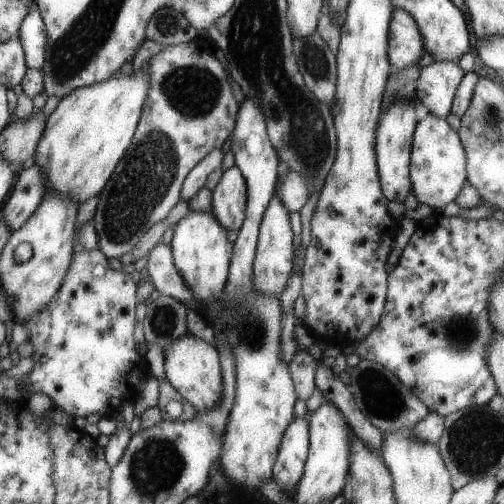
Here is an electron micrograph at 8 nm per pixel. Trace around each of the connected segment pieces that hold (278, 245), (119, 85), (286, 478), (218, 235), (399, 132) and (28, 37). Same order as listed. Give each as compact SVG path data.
M274 193L259 227L259 240L253 263L254 287L266 295L281 294L290 278L294 260L295 237L291 226L291 212Z
M143 65L130 76L124 76L118 70L106 81L76 88L62 98L56 110L47 118L43 138L38 142L35 153L35 162L45 174L45 194L50 190L72 194L80 203L99 196L131 146L150 90L151 72Z
M297 417L287 427L273 474L273 478L283 486L282 488L294 488L301 480L309 454L309 437L309 422L304 417Z
M190 211L174 226L174 239L171 250L175 256L175 266L182 274L185 281L196 292L197 299L203 301L219 297L220 292L227 285L230 277L230 258L233 258L235 244L228 240L226 227L214 218L210 212Z
M396 100L380 118L378 136L375 138L375 154L378 160L379 182L383 184L384 195L388 201L405 202L411 187L411 153L414 146L415 127L414 100Z
M32 10L24 18L19 29L18 38L25 53L25 62L30 69L41 70L46 61L47 26L42 14Z

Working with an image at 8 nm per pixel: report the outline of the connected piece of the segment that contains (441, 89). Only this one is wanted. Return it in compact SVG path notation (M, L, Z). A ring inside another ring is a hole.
M434 61L421 68L416 96L431 114L445 118L451 112L453 99L465 76L456 61Z

